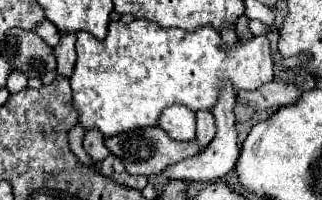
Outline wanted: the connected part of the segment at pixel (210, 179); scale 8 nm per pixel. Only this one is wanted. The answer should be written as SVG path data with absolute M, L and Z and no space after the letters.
M224 91L224 95L220 95L220 107L216 107L214 111L214 119L216 119L216 139L198 155L184 159L172 167L168 167L168 171L164 171L164 175L168 179L180 179L180 181L202 181L202 183L216 183L218 179L224 179L230 171L236 169L238 157L240 157L240 147L238 147L238 131L236 131L236 123L232 123L232 103L234 103L234 95L232 91Z

